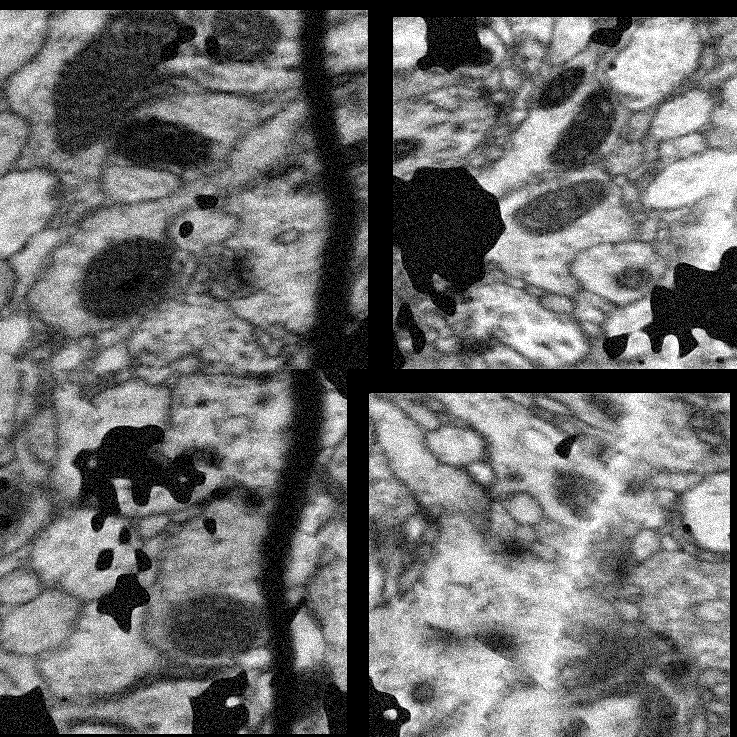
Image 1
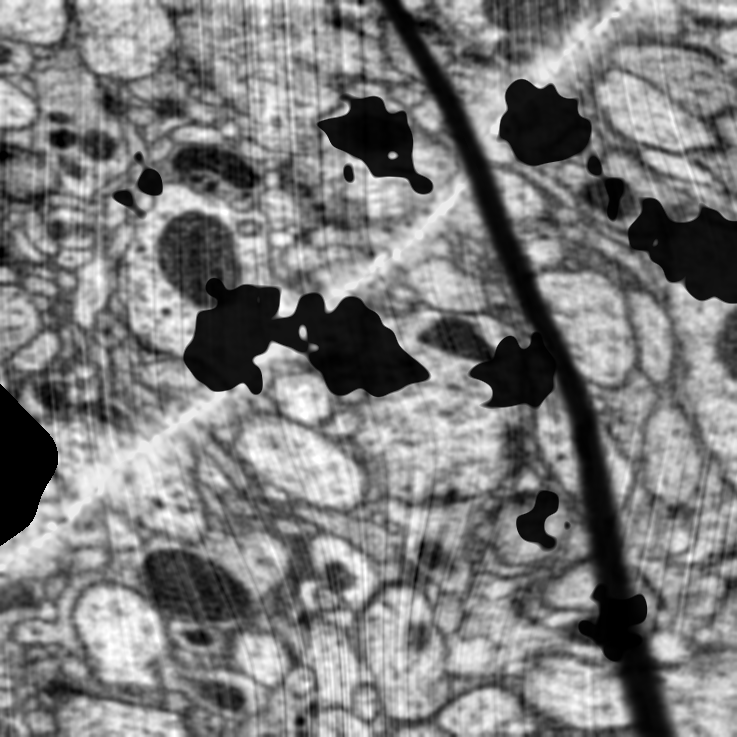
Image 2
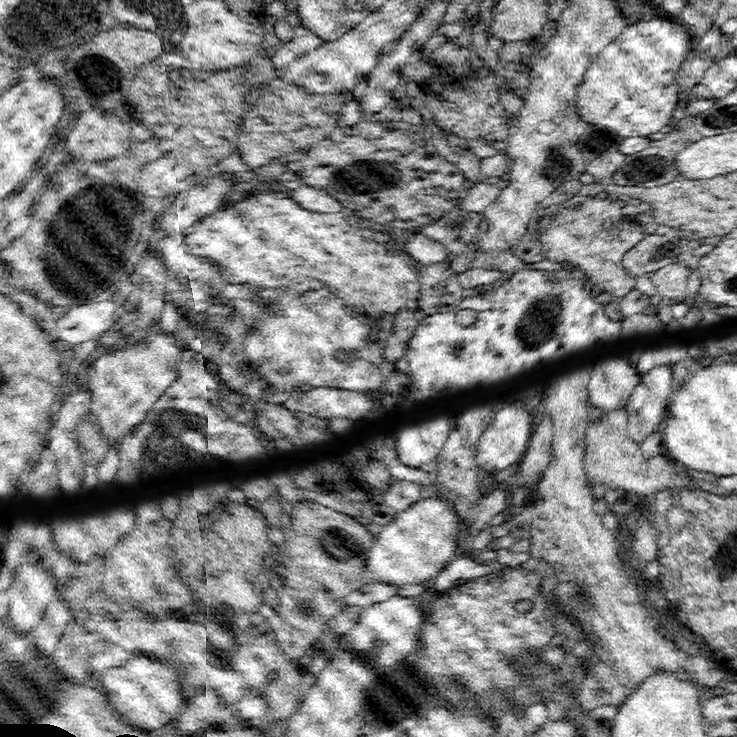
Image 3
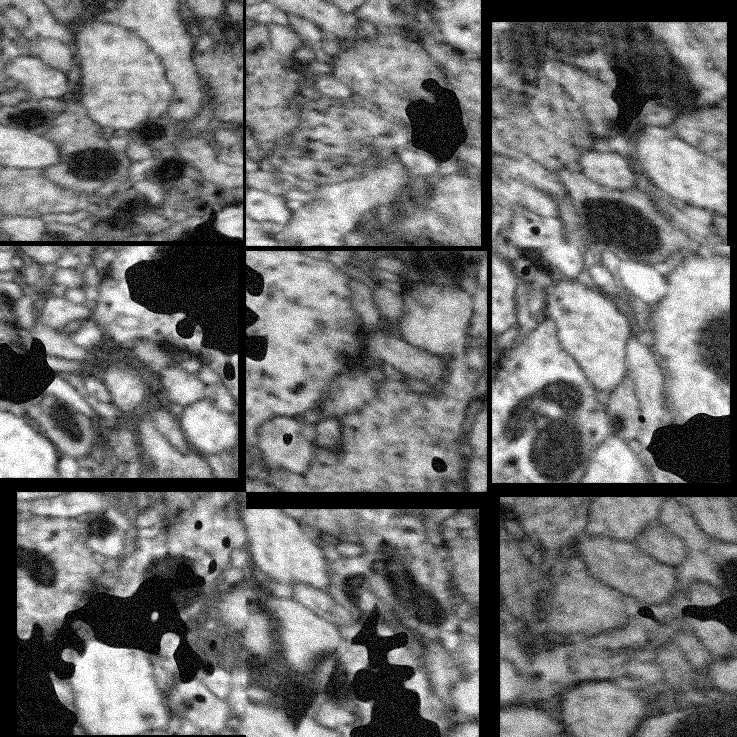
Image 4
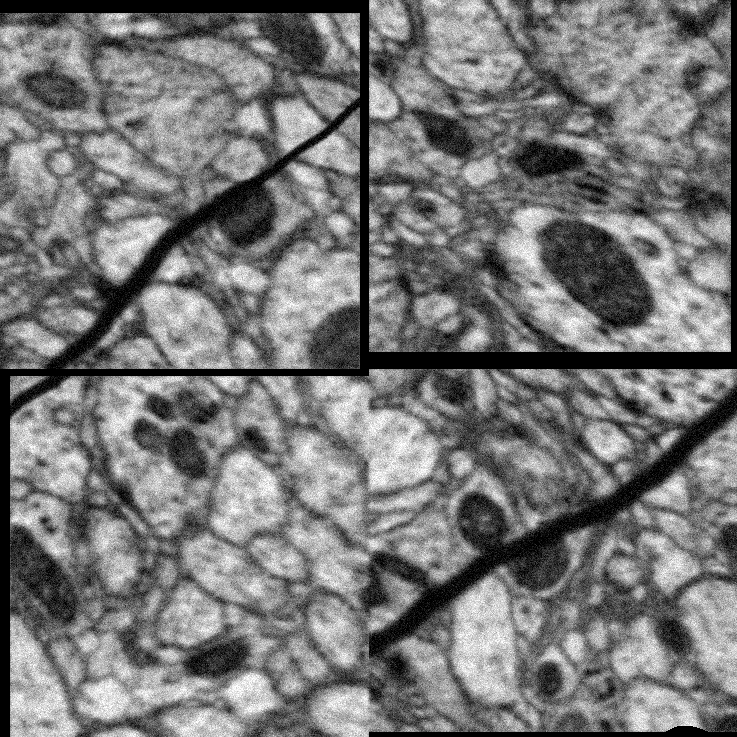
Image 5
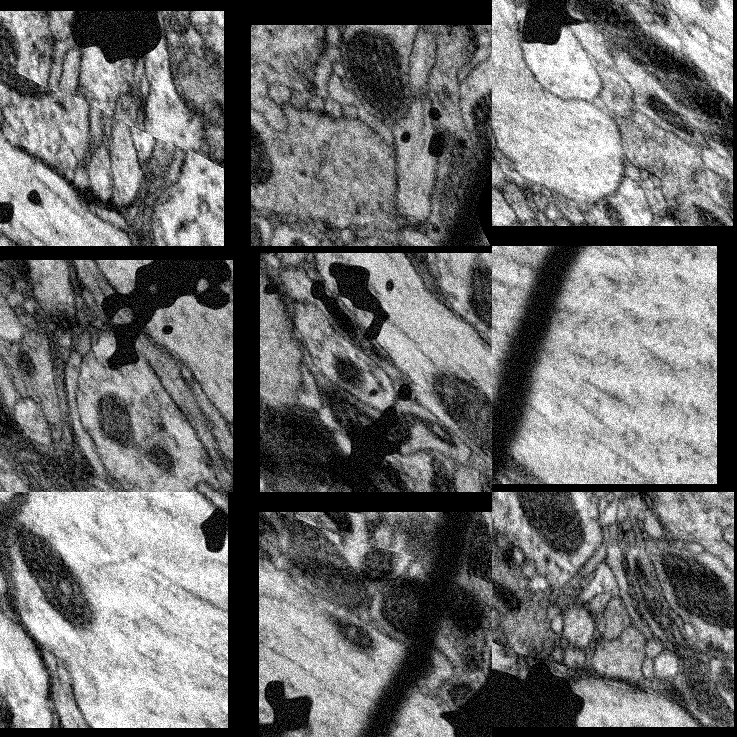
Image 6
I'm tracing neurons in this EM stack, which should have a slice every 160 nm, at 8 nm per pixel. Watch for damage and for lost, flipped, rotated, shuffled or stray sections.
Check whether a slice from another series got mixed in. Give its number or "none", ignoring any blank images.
6

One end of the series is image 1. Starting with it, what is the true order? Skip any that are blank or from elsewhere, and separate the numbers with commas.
1, 3, 4, 5, 2

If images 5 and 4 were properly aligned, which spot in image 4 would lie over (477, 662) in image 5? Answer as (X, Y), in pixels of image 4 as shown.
(101, 665)

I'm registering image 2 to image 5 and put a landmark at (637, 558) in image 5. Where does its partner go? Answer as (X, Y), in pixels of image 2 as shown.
(332, 590)

